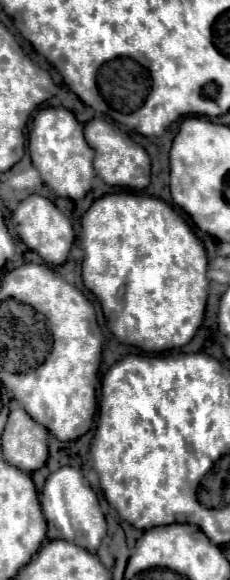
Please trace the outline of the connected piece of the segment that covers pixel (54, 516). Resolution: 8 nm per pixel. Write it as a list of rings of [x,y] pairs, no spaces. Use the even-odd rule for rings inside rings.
[[[70,465],[60,467],[58,471],[54,471],[42,489],[40,495],[40,503],[42,503],[42,511],[48,523],[52,523],[62,535],[62,539],[84,547],[90,553],[96,553],[104,535],[106,535],[106,519],[100,511],[100,503],[98,503],[98,495],[94,493],[94,489],[90,487],[90,483],[82,477],[82,473]]]

